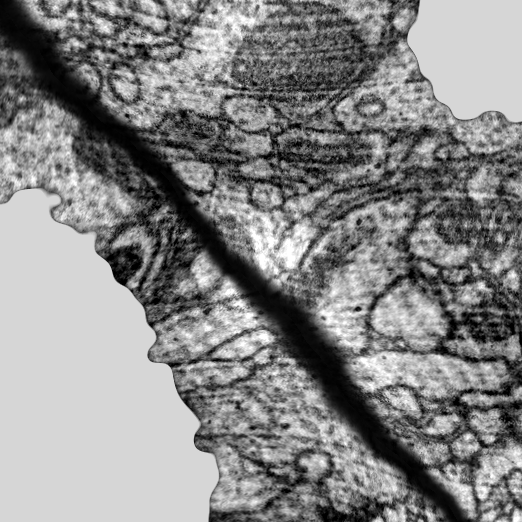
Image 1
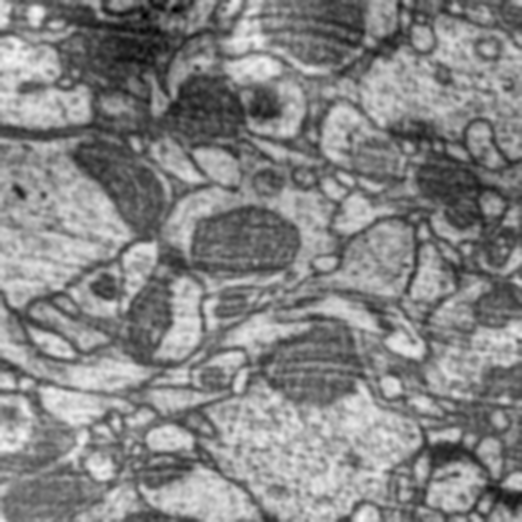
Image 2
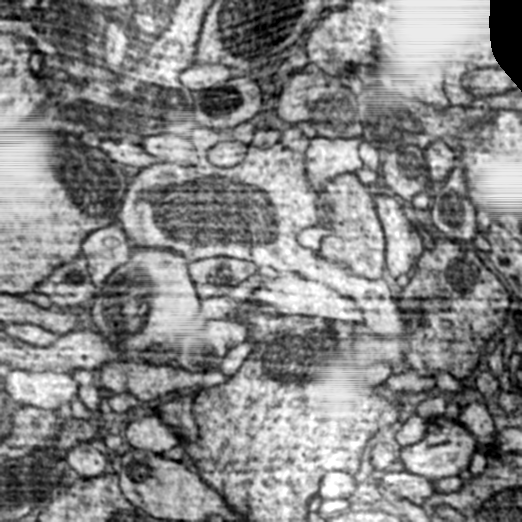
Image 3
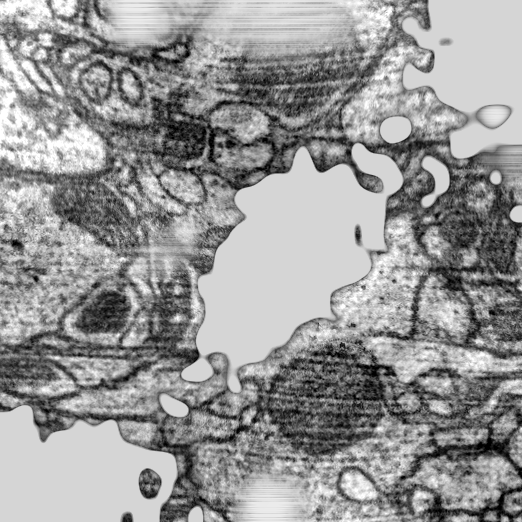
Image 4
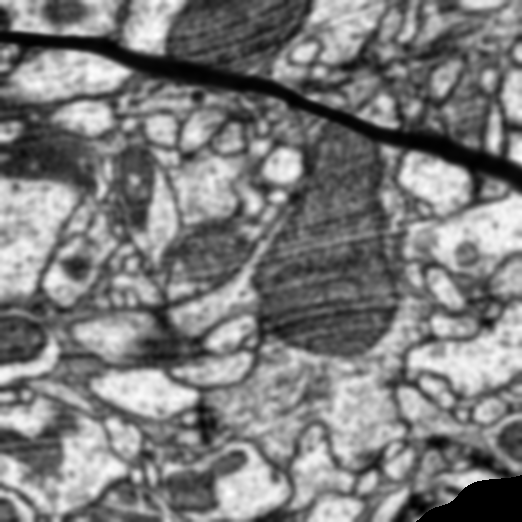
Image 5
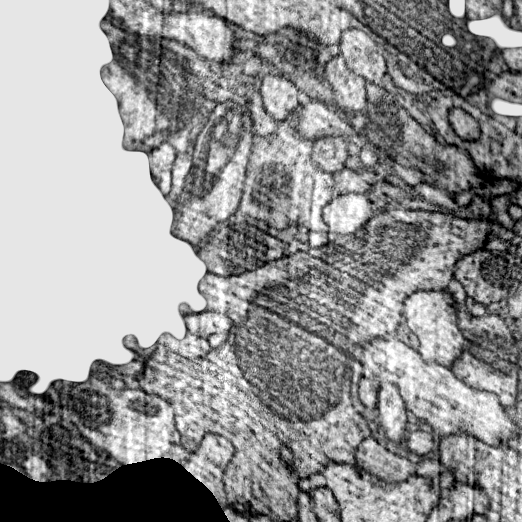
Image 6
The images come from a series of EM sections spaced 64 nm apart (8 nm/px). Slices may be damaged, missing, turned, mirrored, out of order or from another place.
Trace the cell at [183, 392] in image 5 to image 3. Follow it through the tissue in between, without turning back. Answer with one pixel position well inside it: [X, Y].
[44, 391]

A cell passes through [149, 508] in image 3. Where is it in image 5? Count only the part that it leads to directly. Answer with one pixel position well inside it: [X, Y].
[230, 483]

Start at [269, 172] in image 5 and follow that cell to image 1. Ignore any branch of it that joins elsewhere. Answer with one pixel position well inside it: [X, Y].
[295, 243]

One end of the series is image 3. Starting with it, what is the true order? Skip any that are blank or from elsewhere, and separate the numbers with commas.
3, 2, 4, 1, 6, 5

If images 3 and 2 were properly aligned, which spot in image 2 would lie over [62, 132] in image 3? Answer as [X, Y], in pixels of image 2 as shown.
[101, 138]

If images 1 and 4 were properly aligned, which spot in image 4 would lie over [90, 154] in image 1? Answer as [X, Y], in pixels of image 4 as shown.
[62, 211]

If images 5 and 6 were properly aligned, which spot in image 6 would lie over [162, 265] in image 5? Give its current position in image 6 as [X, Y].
[201, 233]

